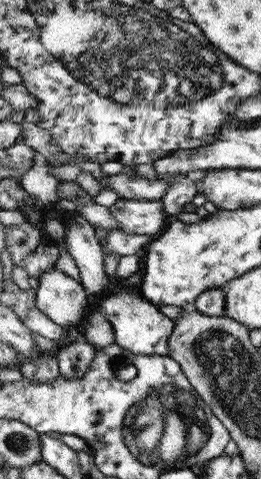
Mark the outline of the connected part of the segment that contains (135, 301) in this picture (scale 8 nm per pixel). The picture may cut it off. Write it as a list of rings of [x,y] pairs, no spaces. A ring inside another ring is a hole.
[[[123,286],[115,293],[107,292],[103,311],[115,326],[116,343],[138,355],[170,355],[176,321],[170,319],[155,303],[144,297],[139,288]]]

